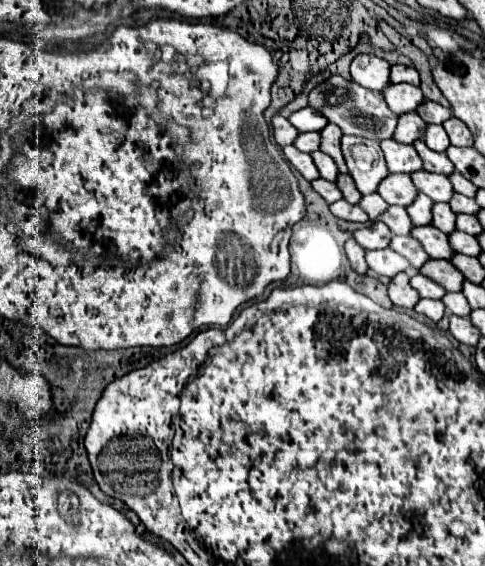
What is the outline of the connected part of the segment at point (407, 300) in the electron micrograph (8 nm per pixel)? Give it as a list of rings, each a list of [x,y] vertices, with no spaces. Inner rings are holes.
[[[400,272],[390,280],[388,296],[394,302],[394,306],[400,306],[400,308],[414,308],[414,304],[420,300],[418,292],[414,292],[414,288],[408,284],[406,272]]]

